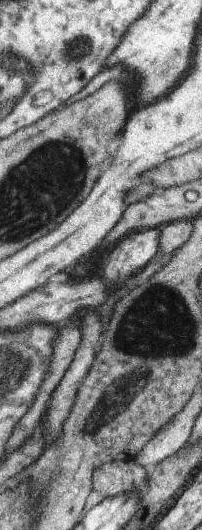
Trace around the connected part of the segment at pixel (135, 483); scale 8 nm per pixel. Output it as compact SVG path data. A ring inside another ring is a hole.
M113 461L98 467L92 476L92 489L102 497L119 496L131 490L144 494L147 489L147 469L136 462Z

